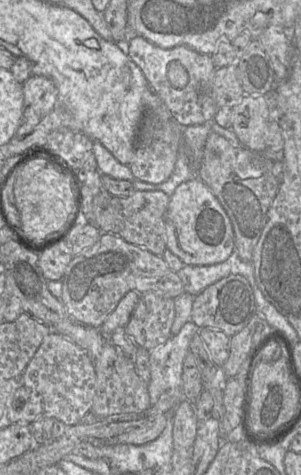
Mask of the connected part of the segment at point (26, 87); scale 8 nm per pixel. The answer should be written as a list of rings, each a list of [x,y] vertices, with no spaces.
[[[32,75],[23,84],[23,121],[38,123],[58,105],[58,90],[52,79]]]

